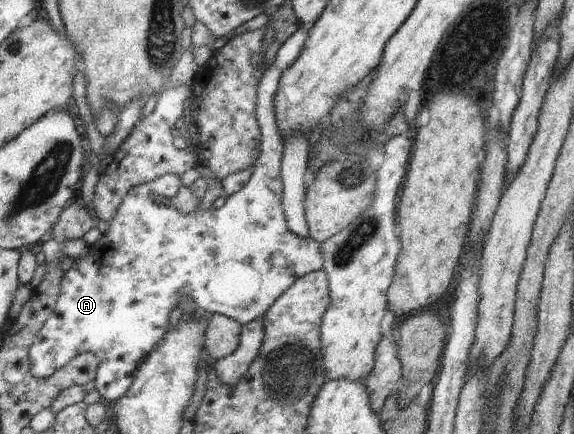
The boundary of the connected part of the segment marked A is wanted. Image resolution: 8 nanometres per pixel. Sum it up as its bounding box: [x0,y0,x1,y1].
[29,26,323,402]

